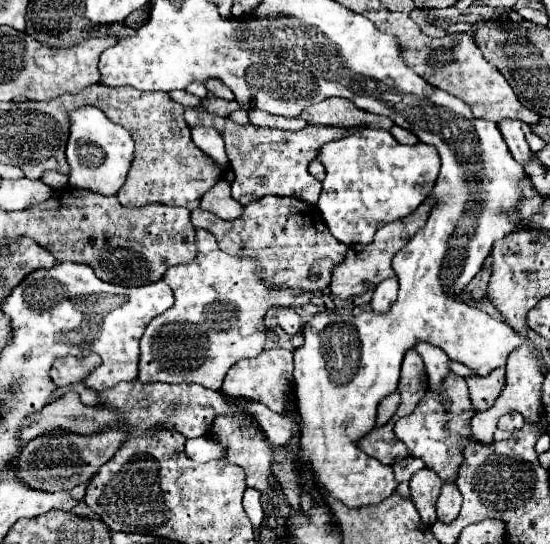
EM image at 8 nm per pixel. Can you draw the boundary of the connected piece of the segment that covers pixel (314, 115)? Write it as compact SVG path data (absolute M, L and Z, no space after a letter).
M331 97L317 105L309 105L307 109L303 109L299 117L307 119L307 123L311 125L337 125L337 127L363 125L363 127L375 127L385 131L393 127L393 121L389 121L389 117L365 113L343 97Z

